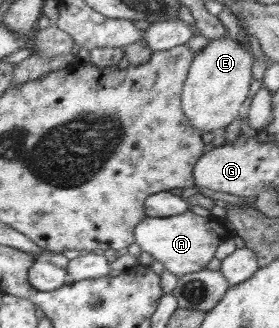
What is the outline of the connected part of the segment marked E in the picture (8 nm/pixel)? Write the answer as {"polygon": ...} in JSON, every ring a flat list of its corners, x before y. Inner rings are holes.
{"polygon":[[218,38,194,55,181,94,182,110,200,135,224,131,239,120,240,108,250,92,253,56,246,41]]}

